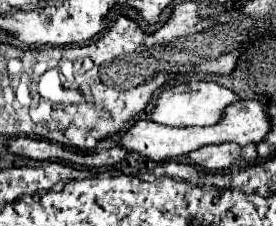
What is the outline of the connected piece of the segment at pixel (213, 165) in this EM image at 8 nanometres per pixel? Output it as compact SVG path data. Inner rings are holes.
M230 141L218 143L218 145L204 145L204 147L188 153L188 159L194 165L204 167L204 169L212 169L212 171L228 169L240 161L252 163L256 157L258 157L258 153L256 153L254 145L240 147L240 145L234 145Z

